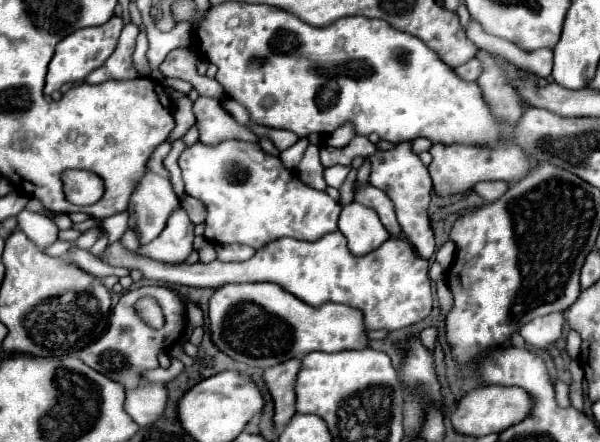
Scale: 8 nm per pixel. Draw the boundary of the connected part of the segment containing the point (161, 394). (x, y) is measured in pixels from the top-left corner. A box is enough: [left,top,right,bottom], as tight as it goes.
[124,384,168,426]

